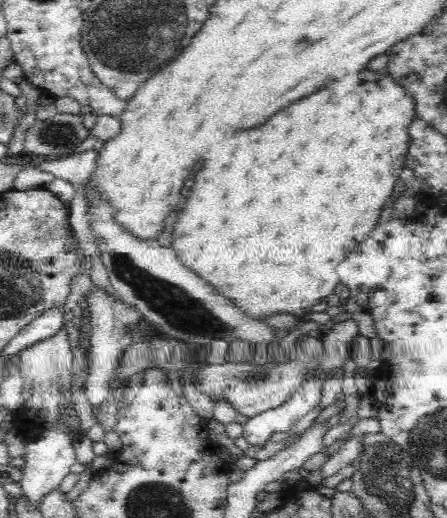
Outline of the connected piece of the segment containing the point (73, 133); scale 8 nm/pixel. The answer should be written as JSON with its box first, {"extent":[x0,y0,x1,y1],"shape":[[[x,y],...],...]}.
{"extent":[24,114,90,158],"shape":[[[59,114],[46,121],[36,120],[26,131],[24,154],[62,158],[73,151],[88,137],[90,131],[84,126],[79,114]]]}

